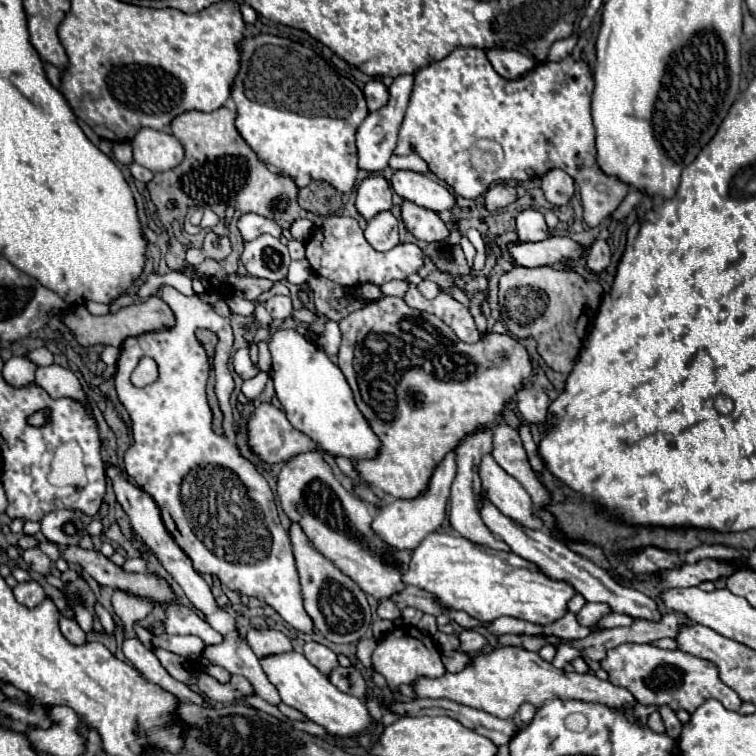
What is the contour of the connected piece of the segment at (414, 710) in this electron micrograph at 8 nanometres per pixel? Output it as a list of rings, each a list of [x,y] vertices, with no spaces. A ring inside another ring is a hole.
[[[416,698],[408,704],[402,704],[402,702],[388,702],[386,708],[390,712],[396,712],[396,714],[408,714],[408,716],[438,716],[438,714],[444,714],[444,716],[450,716],[454,720],[458,720],[460,724],[464,724],[466,728],[490,738],[494,744],[502,746],[502,744],[510,744],[510,740],[518,734],[520,726],[516,722],[512,722],[510,718],[508,720],[502,720],[502,718],[496,718],[484,710],[476,710],[476,708],[470,708],[470,706],[464,706],[464,704],[458,704],[458,702],[452,702],[452,700],[432,700],[432,698]]]

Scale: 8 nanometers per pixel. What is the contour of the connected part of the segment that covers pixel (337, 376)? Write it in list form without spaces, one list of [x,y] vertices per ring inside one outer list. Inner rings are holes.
[[[278,330],[268,342],[272,354],[272,380],[276,396],[290,424],[314,438],[322,450],[344,458],[372,458],[378,452],[378,438],[354,404],[352,390],[342,370],[328,354],[296,330]]]

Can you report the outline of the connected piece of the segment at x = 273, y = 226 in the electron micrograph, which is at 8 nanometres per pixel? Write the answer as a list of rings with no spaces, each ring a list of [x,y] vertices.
[[[242,214],[238,220],[238,230],[240,230],[244,242],[250,242],[250,240],[258,238],[260,234],[272,234],[276,238],[280,238],[280,234],[282,234],[282,228],[274,220],[264,218],[260,214]]]

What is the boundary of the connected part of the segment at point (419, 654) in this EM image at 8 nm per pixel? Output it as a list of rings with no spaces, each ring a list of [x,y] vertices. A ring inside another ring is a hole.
[[[398,626],[390,634],[386,634],[372,654],[372,666],[386,678],[392,692],[398,692],[402,684],[414,686],[418,678],[440,678],[442,674],[446,674],[436,642],[432,640],[432,636],[414,626]]]

